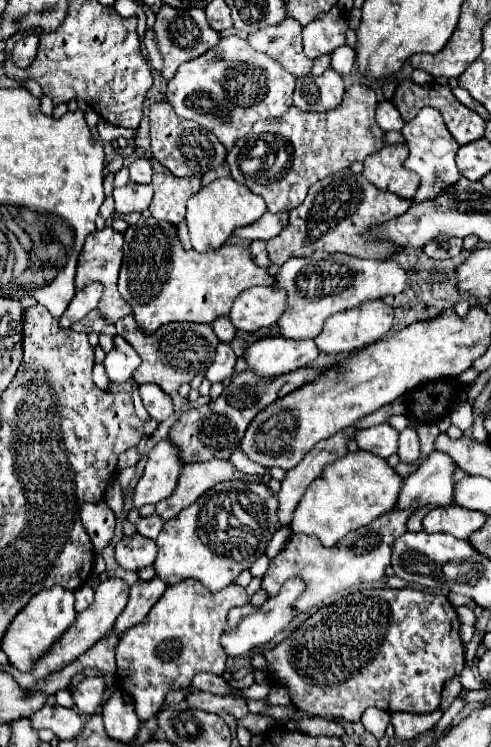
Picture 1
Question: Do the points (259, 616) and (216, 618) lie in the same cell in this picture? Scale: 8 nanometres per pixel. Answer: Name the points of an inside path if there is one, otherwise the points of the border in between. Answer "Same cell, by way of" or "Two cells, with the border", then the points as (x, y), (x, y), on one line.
Two cells, with the border (228, 656), (222, 647), (221, 638), (226, 630), (229, 612), (233, 608), (249, 603)

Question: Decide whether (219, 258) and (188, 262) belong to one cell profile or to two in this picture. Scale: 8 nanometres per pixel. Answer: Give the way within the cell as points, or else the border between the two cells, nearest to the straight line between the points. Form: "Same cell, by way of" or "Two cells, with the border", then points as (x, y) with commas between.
Same cell, by way of (199, 269)

